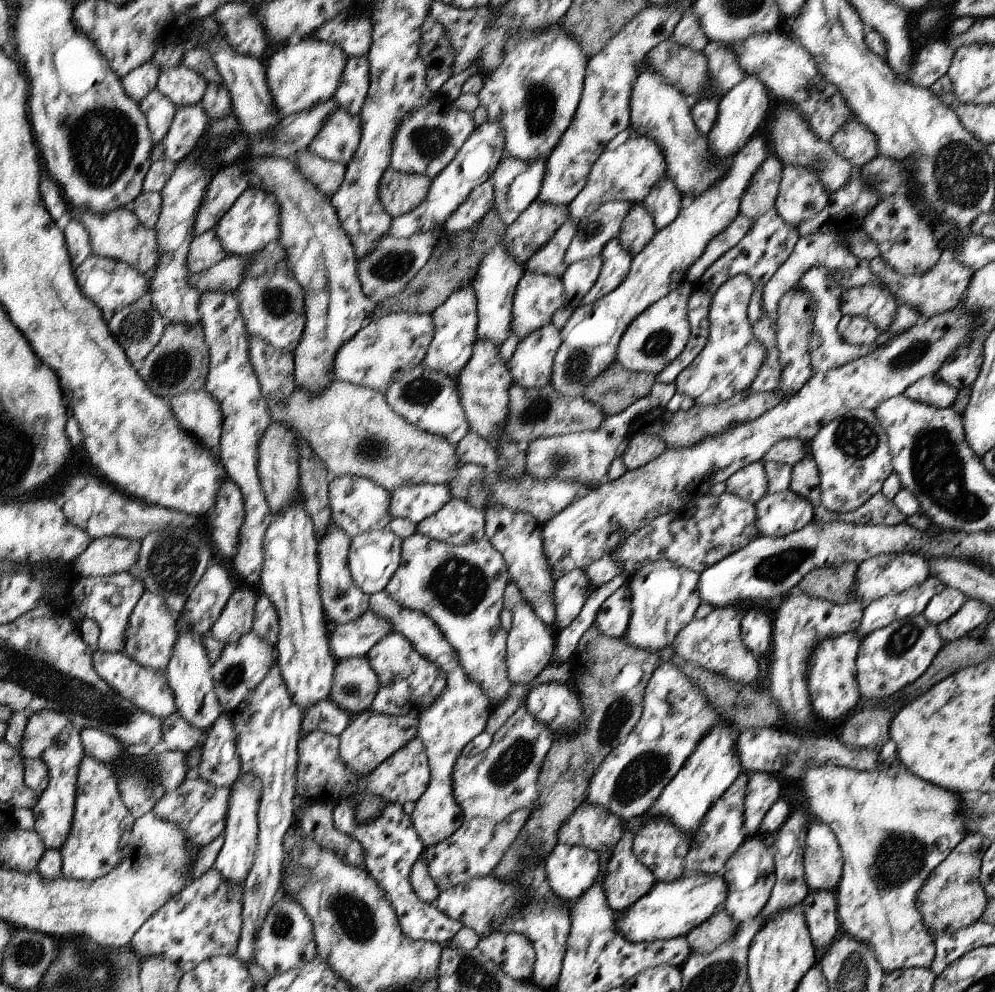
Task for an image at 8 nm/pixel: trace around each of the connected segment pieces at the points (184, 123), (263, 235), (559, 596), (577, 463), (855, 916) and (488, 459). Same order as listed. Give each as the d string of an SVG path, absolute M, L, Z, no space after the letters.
M200 103L178 108L167 136L160 145L154 145L150 162L167 159L178 164L200 144L209 122L208 113Z
M249 187L223 214L217 223L216 232L224 250L229 255L250 255L260 253L269 243L280 237L282 218L278 198L274 193L265 192L259 187Z
M583 568L572 570L555 582L553 600L557 620L553 627L557 632L566 629L578 617L593 590Z
M655 382L652 391L641 400L634 402L624 412L606 417L595 430L589 429L580 433L571 433L558 437L540 438L524 446L526 454L525 473L536 479L558 477L559 479L577 479L583 489L590 492L605 481L611 463L625 452L629 446L635 420L650 410L666 408L670 400L677 394L674 383Z
M896 755L883 760L881 768L876 771L856 771L834 764L810 765L801 776L801 787L808 802L808 814L811 818L826 824L831 832L836 836L843 855L843 872L838 884L837 896L837 916L841 924L841 933L846 934L853 940L865 943L870 946L873 956L877 959L884 974L890 975L895 971L924 967L927 968L933 962L935 947L933 946L932 932L925 928L921 913L916 909L918 892L931 876L931 873L948 857L948 854L968 835L964 829L964 820L959 814L959 803L962 798L969 795L960 796L934 784L921 780L918 776L910 775L906 768L897 760Z
M469 431L456 446L459 463L473 463L482 467L494 467L499 455L497 449L481 438L476 432Z

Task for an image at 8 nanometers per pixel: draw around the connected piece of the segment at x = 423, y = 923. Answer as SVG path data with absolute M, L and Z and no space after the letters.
M341 798L335 805L333 826L342 834L354 838L362 846L364 865L396 912L403 935L411 940L440 944L448 944L454 939L463 925L442 913L434 903L422 901L409 882L410 870L425 849L413 828L411 816L405 813L402 805L388 803L379 818L370 824L360 825L356 823L353 805L348 799Z

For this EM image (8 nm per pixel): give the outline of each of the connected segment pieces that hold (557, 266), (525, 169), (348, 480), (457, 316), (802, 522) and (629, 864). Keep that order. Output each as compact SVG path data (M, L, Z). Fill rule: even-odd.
M567 219L558 231L549 238L534 255L525 263L524 271L548 273L549 275L562 276L568 270L564 265L564 258L569 245L576 236L579 222L576 219Z
M506 155L499 162L489 180L493 185L495 212L505 228L510 227L538 199L546 170L544 159L522 161Z
M342 476L329 483L328 491L332 522L351 539L357 535L363 535L364 532L386 527L392 520L389 512L389 494L391 492L377 486L369 479Z
M470 285L454 292L432 315L434 335L422 366L444 372L457 380L462 368L471 360L472 346L477 340L477 301Z
M787 489L785 492L765 495L758 500L755 506L756 527L759 537L779 538L788 534L797 532L805 528L813 521L813 509L808 500L797 496L792 490Z
M626 828L625 834L621 840L613 848L613 856L608 862L603 877L603 888L606 894L606 899L612 911L616 913L624 912L636 900L639 900L647 891L656 883L652 872L645 868L634 855L633 841L635 840L635 832L628 831Z

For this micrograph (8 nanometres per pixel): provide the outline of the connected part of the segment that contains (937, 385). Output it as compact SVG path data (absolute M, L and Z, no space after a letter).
M935 375L920 378L903 393L903 396L926 405L944 409L955 404L959 391Z

